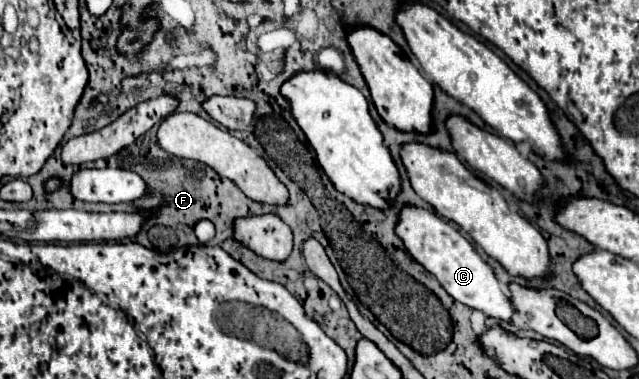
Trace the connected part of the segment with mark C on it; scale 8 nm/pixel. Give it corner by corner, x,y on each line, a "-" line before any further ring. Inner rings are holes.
404,208
400,212
400,222
396,234
404,240
406,250
416,262
420,262
428,272
432,272
442,288
460,304
466,304
474,310
482,310
486,316
492,316
502,322
514,322
514,308
508,294
502,290
492,268
478,256
470,242
446,220
434,212
422,208

